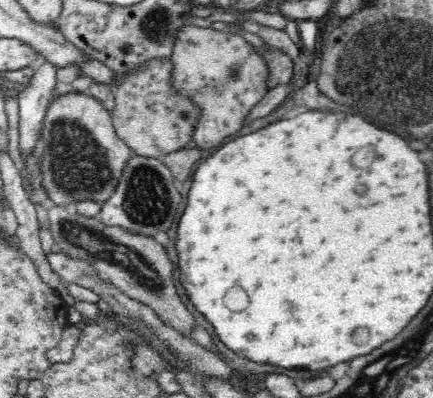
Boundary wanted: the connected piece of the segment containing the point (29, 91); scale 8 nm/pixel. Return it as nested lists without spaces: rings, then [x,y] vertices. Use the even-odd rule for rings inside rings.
[[[52,62],[40,64],[28,82],[16,93],[19,103],[19,149],[29,153],[41,140],[41,120],[46,112],[52,90],[56,88],[57,68]]]

